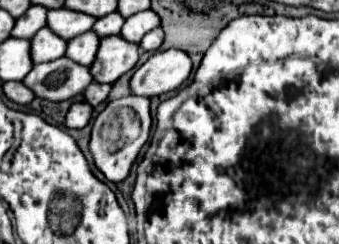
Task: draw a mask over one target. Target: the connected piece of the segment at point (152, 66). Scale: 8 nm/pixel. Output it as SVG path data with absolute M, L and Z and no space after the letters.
M170 48L154 52L130 78L130 94L134 96L160 96L180 88L190 76L192 60L186 52Z

